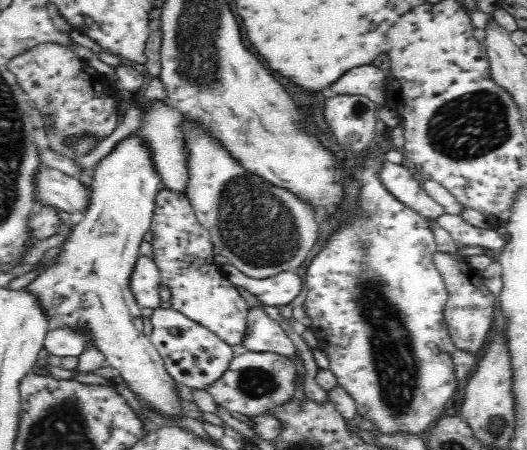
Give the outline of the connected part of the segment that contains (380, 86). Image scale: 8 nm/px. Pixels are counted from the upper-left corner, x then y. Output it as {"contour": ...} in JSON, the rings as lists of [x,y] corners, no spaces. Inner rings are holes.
{"contour":[[[375,65],[353,67],[345,75],[331,83],[330,88],[337,95],[365,95],[378,105],[385,104],[388,77]]]}

